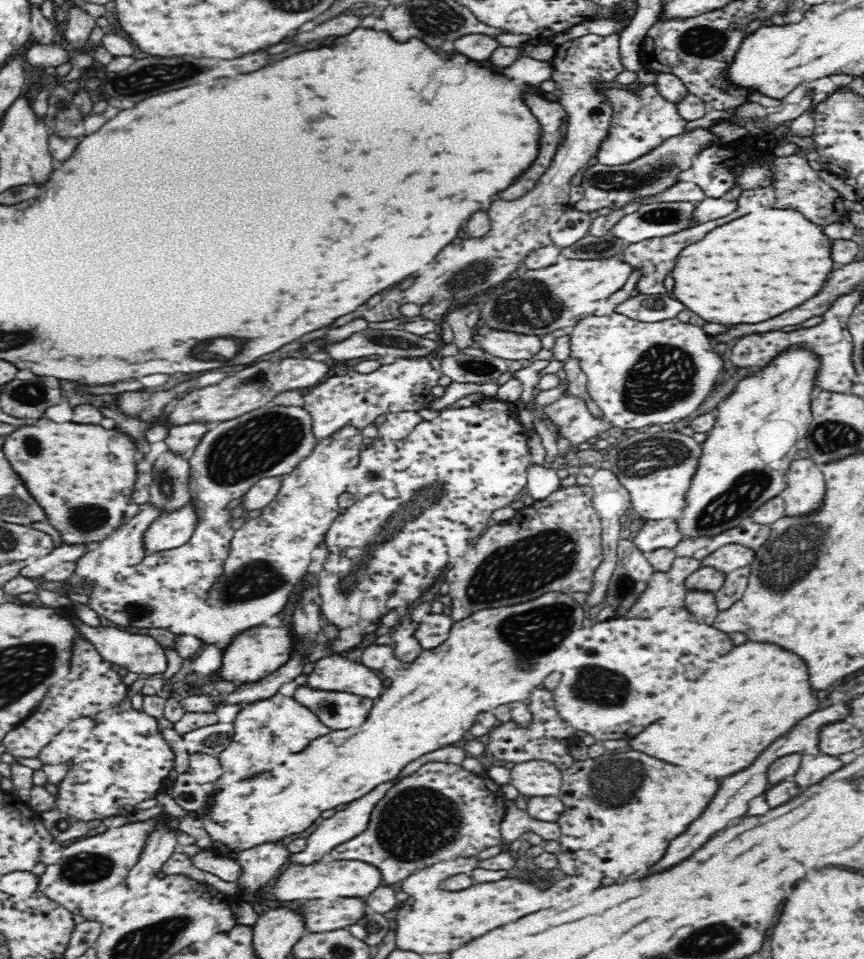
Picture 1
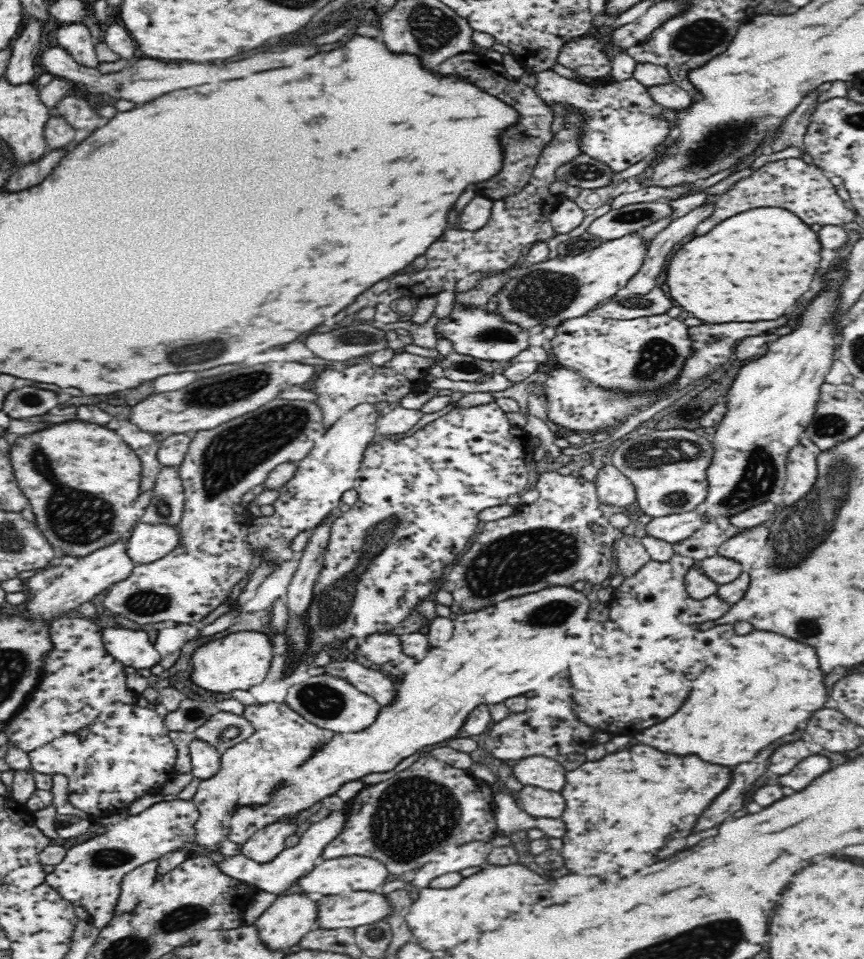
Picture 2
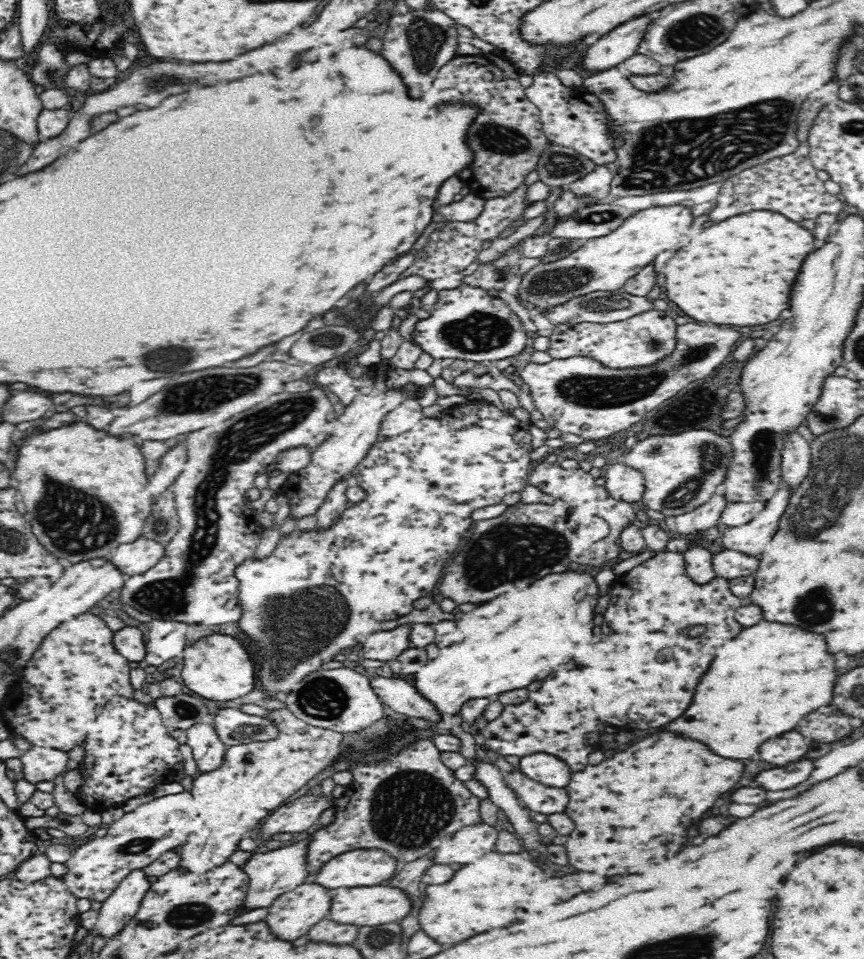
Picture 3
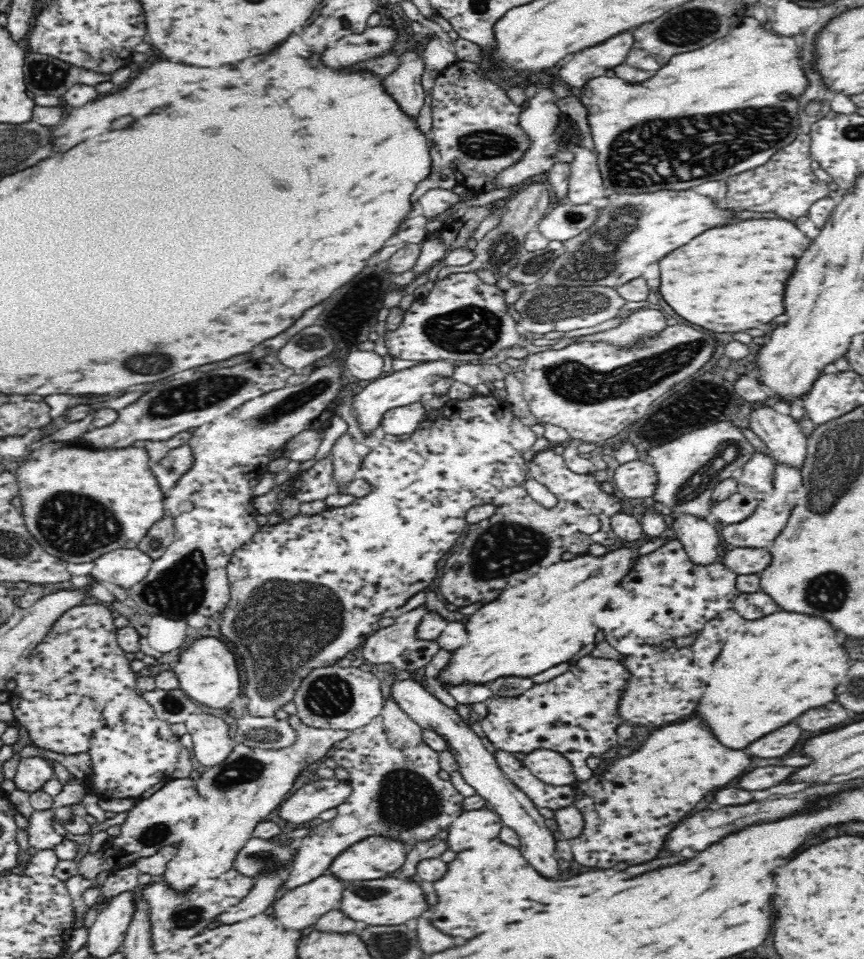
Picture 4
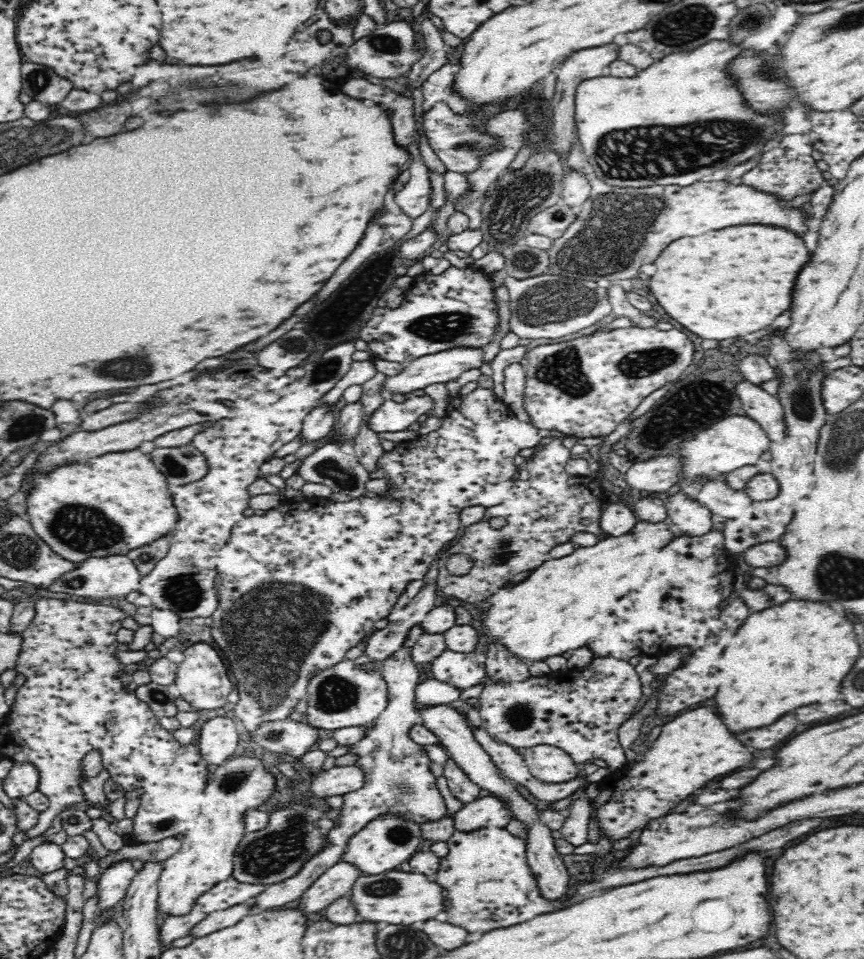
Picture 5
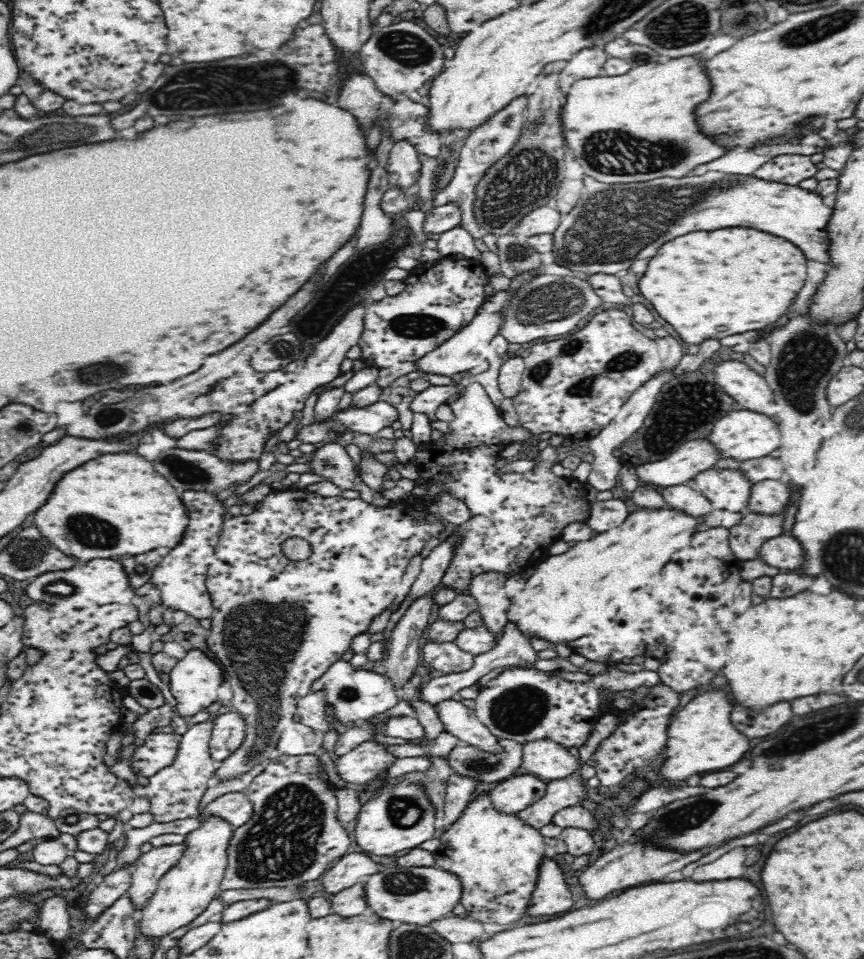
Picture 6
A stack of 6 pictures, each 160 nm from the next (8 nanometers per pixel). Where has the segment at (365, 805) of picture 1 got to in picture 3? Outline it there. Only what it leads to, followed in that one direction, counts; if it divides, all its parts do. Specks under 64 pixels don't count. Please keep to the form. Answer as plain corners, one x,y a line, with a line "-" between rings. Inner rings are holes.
310,839
279,846
273,845
263,851
256,851
241,869
249,876
249,888
245,896
244,913
253,909
269,909
281,894
292,890
311,879
306,864
306,846

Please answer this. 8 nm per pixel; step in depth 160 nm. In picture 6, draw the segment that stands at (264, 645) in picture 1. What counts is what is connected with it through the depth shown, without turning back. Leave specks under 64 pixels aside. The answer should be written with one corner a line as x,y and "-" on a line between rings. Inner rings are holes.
198,649
187,651
185,656
172,667
169,676
170,691
176,701
173,710
183,719
194,716
200,710
206,710
208,706
219,700
218,686
223,676
223,668
217,660
206,656
205,652

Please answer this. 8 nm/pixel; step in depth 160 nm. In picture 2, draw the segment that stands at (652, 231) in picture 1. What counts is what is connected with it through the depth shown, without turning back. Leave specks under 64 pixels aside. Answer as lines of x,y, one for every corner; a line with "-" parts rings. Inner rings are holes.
662,200
626,204
622,208
610,210
604,216
596,217
585,230
588,235
603,241
622,238
624,234
638,232
672,213
670,205

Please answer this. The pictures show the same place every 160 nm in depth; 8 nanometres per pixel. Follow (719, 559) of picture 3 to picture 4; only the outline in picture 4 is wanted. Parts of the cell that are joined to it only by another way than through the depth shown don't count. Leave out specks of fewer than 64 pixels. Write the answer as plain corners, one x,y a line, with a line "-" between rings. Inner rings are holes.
734,547
726,552
724,565
738,575
752,575
772,564
772,553
767,548

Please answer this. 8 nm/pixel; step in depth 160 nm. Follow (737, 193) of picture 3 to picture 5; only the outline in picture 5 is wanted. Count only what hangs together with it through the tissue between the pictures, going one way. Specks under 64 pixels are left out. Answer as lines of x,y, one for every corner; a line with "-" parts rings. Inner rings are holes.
793,134
785,136
778,148
762,155
760,162
739,179
756,190
765,190
779,196
781,200
792,200
794,196
814,192
826,181
822,177
822,171
816,167
816,161
812,157
813,144
809,134

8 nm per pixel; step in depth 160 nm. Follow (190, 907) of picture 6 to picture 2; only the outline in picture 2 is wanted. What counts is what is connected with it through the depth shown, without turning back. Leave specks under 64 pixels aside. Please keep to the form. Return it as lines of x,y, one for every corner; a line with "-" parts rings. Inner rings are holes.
270,703
259,706
247,706
244,709
243,717
252,723
255,731
250,738
227,748
221,753
221,767
212,778
199,782
195,794
191,800
198,807
199,814
196,824
194,824
194,840
198,846
208,852
219,851
219,846
227,840
230,832
231,816
242,807
254,807
265,805
273,792
310,757
321,749
328,741
334,738
333,730
326,730
324,727
310,723
302,718
294,709
290,709
284,703

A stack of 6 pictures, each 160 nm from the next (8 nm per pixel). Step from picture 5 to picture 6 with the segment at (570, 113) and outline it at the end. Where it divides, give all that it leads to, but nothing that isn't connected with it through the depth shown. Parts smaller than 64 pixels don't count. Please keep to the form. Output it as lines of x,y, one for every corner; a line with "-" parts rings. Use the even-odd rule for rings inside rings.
596,44
590,49
580,49
569,61
566,61
564,68
558,72
560,90
566,93
578,80
601,76
602,66
610,57
602,50
603,48

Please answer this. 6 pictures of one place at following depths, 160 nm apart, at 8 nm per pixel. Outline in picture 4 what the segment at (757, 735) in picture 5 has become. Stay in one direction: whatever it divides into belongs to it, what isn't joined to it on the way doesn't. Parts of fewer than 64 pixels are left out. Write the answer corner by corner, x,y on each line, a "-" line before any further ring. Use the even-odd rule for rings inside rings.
786,724
784,728
778,728
778,732
770,732
770,736
762,736
762,740
756,740
746,750
748,754
758,754
760,758
778,758
786,752
790,752
798,740
802,730
796,724

